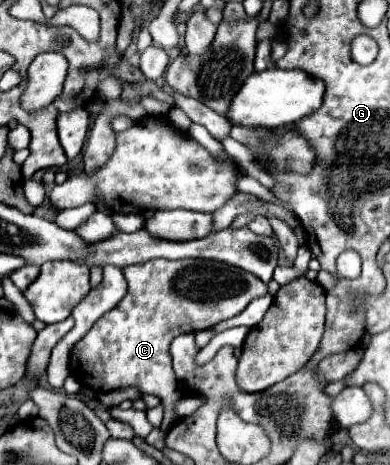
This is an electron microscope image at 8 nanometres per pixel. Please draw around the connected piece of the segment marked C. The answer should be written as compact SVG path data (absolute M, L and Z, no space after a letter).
M155 258L143 264L135 266L125 266L123 276L129 284L129 290L125 298L113 308L109 314L104 314L93 324L93 328L73 346L71 350L71 374L81 380L91 390L97 392L109 392L125 386L137 386L143 394L155 394L161 404L163 404L163 422L161 430L169 432L173 422L177 420L175 414L175 402L181 398L181 390L177 386L177 376L171 368L171 356L169 356L169 344L175 336L187 334L187 332L197 332L215 326L217 322L223 322L227 318L233 318L241 314L247 304L255 296L263 296L267 292L267 284L261 282L257 276L235 268L227 266L223 262L215 260L165 260L165 258Z

